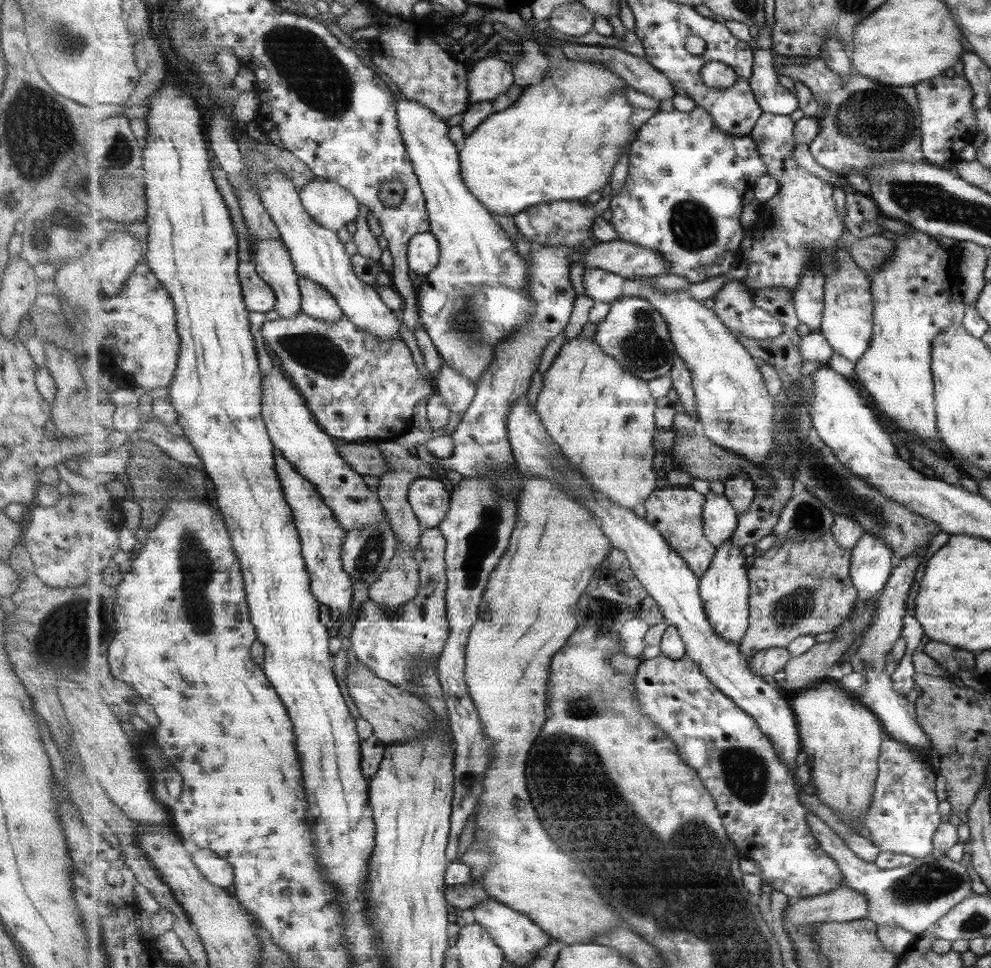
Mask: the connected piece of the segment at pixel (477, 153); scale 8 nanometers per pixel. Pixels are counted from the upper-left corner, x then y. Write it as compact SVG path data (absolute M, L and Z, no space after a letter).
M567 58L566 63L561 63L560 65L551 66L550 71L544 74L543 80L535 83L534 85L529 85L528 87L524 87L523 94L521 98L512 107L507 108L503 112L494 112L491 116L488 116L485 119L485 122L477 128L475 132L469 138L465 139L461 145L460 149L460 168L462 170L462 174L464 176L465 182L468 184L468 187L472 190L472 193L479 198L479 200L495 215L503 215L504 217L512 217L516 215L518 212L524 211L526 208L535 206L536 204L553 202L556 200L583 200L583 198L589 198L591 194L595 194L595 192L599 192L599 190L603 190L609 182L611 182L611 176L613 176L613 168L615 168L615 164L619 162L619 158L621 158L621 154L623 154L623 148L628 146L630 154L630 147L632 143L634 143L638 139L639 130L637 130L632 125L632 116L634 116L634 112L636 112L636 106L631 104L629 97L626 93L626 88L631 87L630 84L619 74L613 72L613 69L610 69L606 64L598 63L597 61L586 61L585 59L569 59Z

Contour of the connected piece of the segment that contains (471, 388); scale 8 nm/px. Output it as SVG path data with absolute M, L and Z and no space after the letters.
M444 360L443 369L439 371L437 388L444 398L447 408L453 414L464 414L469 410L478 391L478 385L471 383L467 377L453 369Z

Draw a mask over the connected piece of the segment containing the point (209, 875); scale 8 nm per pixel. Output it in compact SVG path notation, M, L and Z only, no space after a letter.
M193 847L192 854L193 862L209 882L228 891L232 889L235 875L233 865L229 861L221 859L212 849Z

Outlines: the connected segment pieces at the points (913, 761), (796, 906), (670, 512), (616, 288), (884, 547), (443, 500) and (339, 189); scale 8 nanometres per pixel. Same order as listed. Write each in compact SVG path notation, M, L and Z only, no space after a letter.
M884 732L874 804L864 818L848 821L861 836L871 839L881 851L905 854L913 859L923 858L934 853L932 836L941 820L937 814L937 798L933 788L935 774L931 772L930 763Z
M839 887L833 892L823 894L821 896L812 896L796 901L791 900L791 904L786 907L783 912L783 928L785 922L790 924L815 924L822 922L851 922L868 916L868 900L860 892L853 888Z
M667 486L655 489L645 502L646 519L665 535L670 545L689 563L698 577L702 577L712 567L718 551L704 533L703 512L706 500L708 496L697 492L697 489Z
M602 269L586 270L583 276L585 294L595 301L615 303L623 297L627 279Z
M865 532L857 546L852 550L852 567L850 576L853 584L858 590L859 602L871 600L880 596L888 586L889 579L893 574L893 550L882 536L874 536Z
M419 478L413 481L408 494L412 508L424 528L441 525L450 509L452 489L440 478Z
M315 180L300 190L300 197L307 212L332 231L347 228L360 213L356 196L336 182Z

